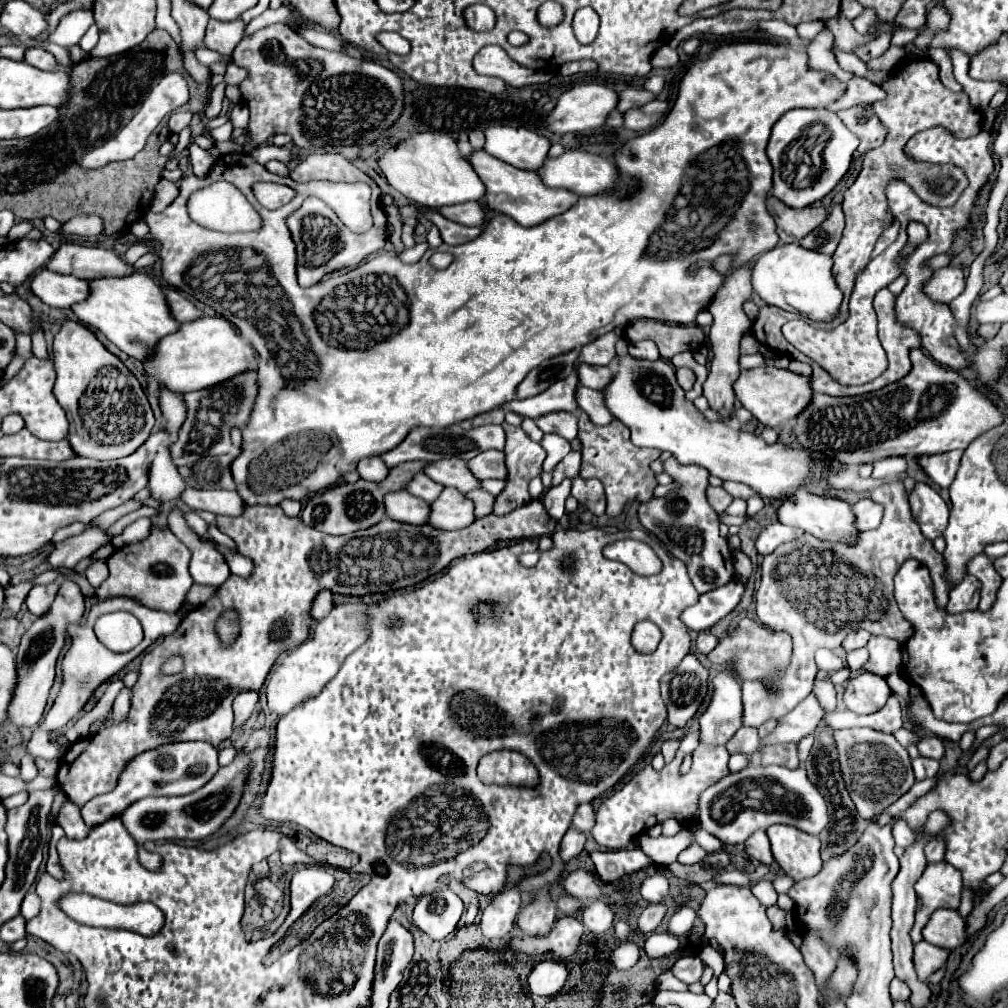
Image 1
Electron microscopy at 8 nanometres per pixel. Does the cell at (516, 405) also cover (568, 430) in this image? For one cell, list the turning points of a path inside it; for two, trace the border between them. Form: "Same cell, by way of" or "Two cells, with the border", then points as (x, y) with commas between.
Two cells, with the border (535, 420), (538, 419), (538, 417), (545, 415), (546, 413), (553, 412), (570, 412), (578, 415)

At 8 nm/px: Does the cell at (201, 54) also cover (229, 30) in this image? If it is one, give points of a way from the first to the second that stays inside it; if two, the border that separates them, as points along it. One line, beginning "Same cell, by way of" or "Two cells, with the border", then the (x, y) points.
Two cells, with the border (203, 45), (204, 47), (207, 47), (212, 51), (216, 51), (220, 53), (220, 55), (223, 55), (226, 58), (230, 59)

